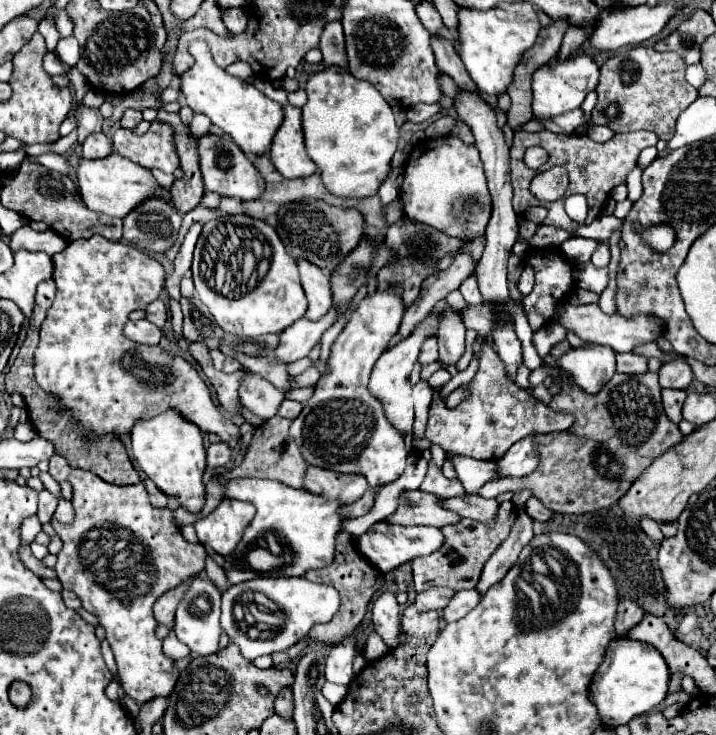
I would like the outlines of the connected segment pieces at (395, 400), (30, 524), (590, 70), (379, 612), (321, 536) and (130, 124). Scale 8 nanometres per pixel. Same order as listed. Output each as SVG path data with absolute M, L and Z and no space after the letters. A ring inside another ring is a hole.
M429 315L429 317L415 329L415 333L409 335L409 339L397 343L395 347L389 347L389 349L377 359L377 363L375 363L375 367L373 367L373 373L371 373L371 379L369 379L369 393L383 403L383 409L385 409L385 415L387 415L389 423L393 423L393 427L395 427L403 437L407 437L407 435L411 433L411 427L413 427L413 395L411 395L409 375L411 375L413 363L417 361L417 355L419 355L419 349L421 349L423 339L437 333L437 319L439 319L439 315Z
M35 515L25 519L25 523L21 525L21 543L29 545L39 531L41 531L41 523L39 523L39 519Z
M573 53L563 63L545 63L533 73L533 113L535 119L545 119L581 107L587 93L599 83L599 67L587 53Z
M381 593L373 603L373 629L383 639L383 643L393 651L401 645L401 619L399 605L393 593Z
M237 479L233 483L227 483L227 495L241 501L251 501L257 507L257 513L251 521L251 525L245 529L245 535L241 543L237 545L235 557L231 555L225 561L225 573L231 585L243 583L249 579L255 579L259 575L287 575L287 577L303 577L311 569L323 569L335 559L335 539L341 533L343 517L339 515L339 501L329 501L323 495L309 493L305 489L291 489L283 483L269 481L269 479ZM267 533L273 533L279 537L279 541L287 541L287 553L291 555L289 565L281 569L273 569L269 573L253 571L245 565L245 557L251 549L257 547L257 537L263 537Z
M125 111L123 119L121 119L121 127L133 129L133 127L137 127L141 121L143 121L143 117L141 117L139 111Z

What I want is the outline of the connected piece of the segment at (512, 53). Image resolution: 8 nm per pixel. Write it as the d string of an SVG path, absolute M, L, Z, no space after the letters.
M513 1L513 3L499 3L493 9L477 11L461 7L457 11L457 41L461 45L459 55L469 71L471 79L477 83L481 91L487 95L501 95L507 91L513 69L521 61L523 51L533 47L539 35L539 19L535 7L527 1Z

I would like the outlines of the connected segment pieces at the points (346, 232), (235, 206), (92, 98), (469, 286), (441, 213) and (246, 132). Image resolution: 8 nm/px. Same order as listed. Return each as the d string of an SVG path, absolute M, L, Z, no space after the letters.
M305 199L279 207L275 231L295 261L307 259L323 273L331 275L365 237L365 221L357 209L341 209L317 199Z
M232 197L221 198L219 206L229 215L245 213L245 208L242 206L240 200Z
M90 89L83 99L83 104L91 108L99 108L105 101L104 93L97 89Z
M471 275L465 279L465 283L461 283L459 287L463 299L467 305L479 305L481 303L481 295L479 295L479 287L477 287L477 279Z
M457 137L421 139L403 167L403 183L399 199L405 217L413 223L429 225L447 237L473 241L485 235L491 217L491 195L483 173L483 163L475 145L465 145Z
M191 41L189 53L195 59L195 65L183 75L185 81L181 81L181 91L185 95L185 103L211 119L213 125L223 129L233 141L241 147L243 153L261 157L269 151L273 135L283 123L283 107L269 97L265 97L259 89L255 89L251 83L245 83L241 79L231 76L223 69L219 69L213 59L211 51L205 41Z

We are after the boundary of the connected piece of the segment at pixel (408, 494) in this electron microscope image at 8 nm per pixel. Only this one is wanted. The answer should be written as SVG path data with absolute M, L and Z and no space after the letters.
M403 491L399 509L387 517L387 523L399 525L433 525L447 527L459 523L461 517L443 507L443 499L423 491Z

